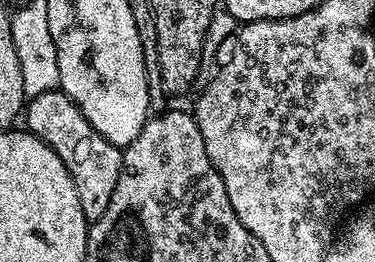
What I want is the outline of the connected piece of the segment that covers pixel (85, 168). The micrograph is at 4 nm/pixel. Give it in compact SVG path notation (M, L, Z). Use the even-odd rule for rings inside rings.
M59 88L31 98L26 105L26 117L27 113L27 132L50 146L54 155L62 159L66 171L70 171L70 179L74 179L74 187L78 191L78 203L82 207L84 218L90 223L102 219L114 195L114 187L118 187L124 158L121 146L110 143L96 131L86 119L86 115L82 115L78 106Z

